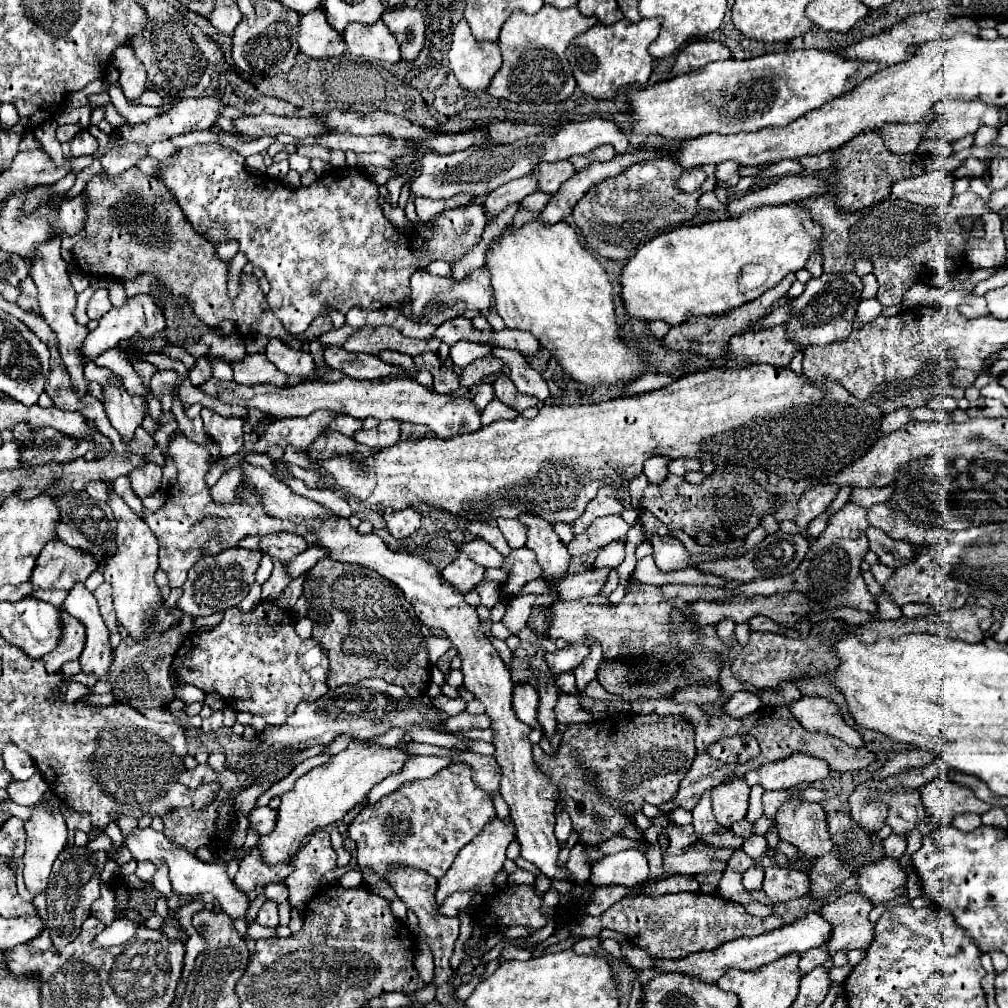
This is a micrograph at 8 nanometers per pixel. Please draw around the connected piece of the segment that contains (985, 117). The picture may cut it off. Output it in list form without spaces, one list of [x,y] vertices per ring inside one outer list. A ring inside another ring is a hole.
[[[982,100],[970,102],[938,102],[938,118],[932,122],[926,138],[936,138],[944,142],[960,140],[968,134],[974,134],[980,126],[1000,126],[1002,108],[984,104]]]

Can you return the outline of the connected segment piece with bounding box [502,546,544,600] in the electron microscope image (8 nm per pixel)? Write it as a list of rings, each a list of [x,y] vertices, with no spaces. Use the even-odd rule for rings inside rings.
[[[526,546],[512,550],[510,556],[504,558],[502,568],[510,570],[508,580],[502,584],[502,596],[506,596],[506,600],[518,594],[526,582],[540,578],[540,572],[544,572],[540,570],[540,564],[536,564],[536,554]]]

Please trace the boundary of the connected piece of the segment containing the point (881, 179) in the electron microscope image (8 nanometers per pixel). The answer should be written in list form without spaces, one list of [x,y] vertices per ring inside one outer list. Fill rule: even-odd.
[[[862,132],[852,138],[848,144],[836,150],[836,198],[840,208],[854,212],[866,206],[872,206],[890,194],[890,186],[902,178],[918,176],[924,172],[924,158],[918,152],[912,154],[896,154],[886,150],[884,140],[878,132]]]

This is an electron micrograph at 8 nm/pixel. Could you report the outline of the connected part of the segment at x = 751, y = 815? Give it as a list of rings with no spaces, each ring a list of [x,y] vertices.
[[[754,786],[752,792],[750,792],[750,808],[748,808],[748,814],[746,814],[746,818],[750,822],[756,822],[762,816],[762,812],[764,812],[762,794],[764,794],[764,788],[760,788],[760,786]]]

